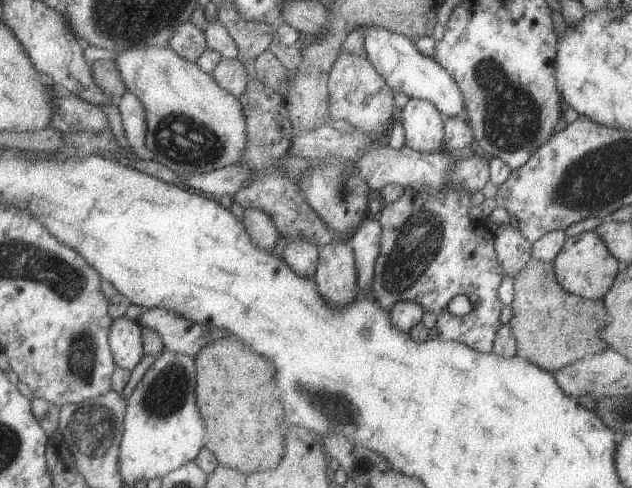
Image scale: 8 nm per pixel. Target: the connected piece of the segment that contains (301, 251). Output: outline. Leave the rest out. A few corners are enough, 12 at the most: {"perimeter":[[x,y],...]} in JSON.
{"perimeter":[[287,241],[284,258],[298,276],[313,280],[317,246]]}

